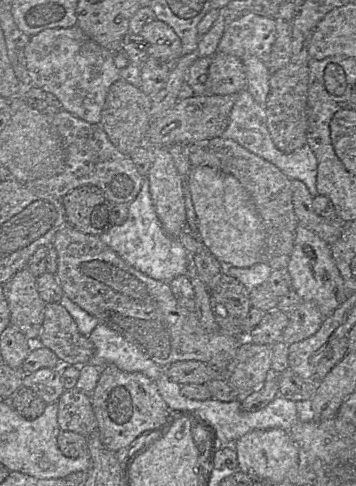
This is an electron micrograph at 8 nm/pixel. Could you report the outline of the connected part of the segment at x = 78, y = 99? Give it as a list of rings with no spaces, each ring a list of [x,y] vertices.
[[[76,25],[43,30],[30,37],[24,51],[33,86],[55,95],[63,110],[88,123],[100,123],[108,91],[120,79],[120,70],[115,66],[109,50],[91,40]]]

